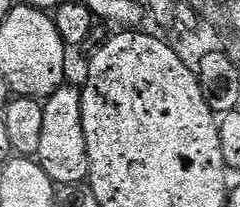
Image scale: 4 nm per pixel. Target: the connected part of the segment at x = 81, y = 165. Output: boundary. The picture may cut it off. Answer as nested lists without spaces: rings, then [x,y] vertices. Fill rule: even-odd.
[[[65,84],[43,99],[42,141],[34,158],[57,187],[79,186],[88,177],[90,160],[86,152],[86,132],[82,132],[80,91],[79,85]]]

